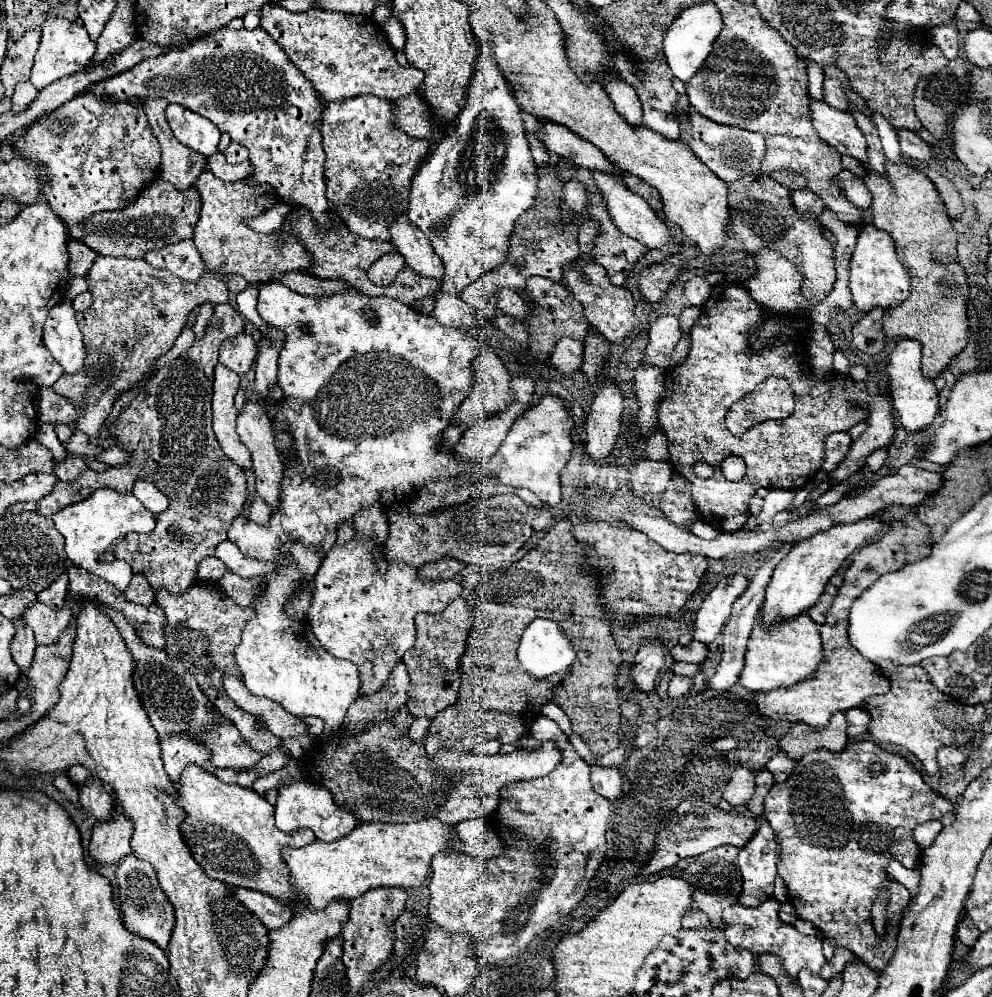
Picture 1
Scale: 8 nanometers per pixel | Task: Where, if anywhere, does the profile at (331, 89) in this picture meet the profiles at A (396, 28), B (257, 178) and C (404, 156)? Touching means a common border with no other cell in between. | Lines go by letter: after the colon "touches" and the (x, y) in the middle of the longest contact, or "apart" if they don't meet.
A: touches (387, 40)
B: touches (293, 64)
C: touches (361, 95)

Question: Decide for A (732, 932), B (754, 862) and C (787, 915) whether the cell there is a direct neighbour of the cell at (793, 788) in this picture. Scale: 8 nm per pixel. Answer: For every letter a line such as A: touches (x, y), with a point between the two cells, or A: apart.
A: touches (822, 950)
B: touches (774, 842)
C: touches (794, 908)

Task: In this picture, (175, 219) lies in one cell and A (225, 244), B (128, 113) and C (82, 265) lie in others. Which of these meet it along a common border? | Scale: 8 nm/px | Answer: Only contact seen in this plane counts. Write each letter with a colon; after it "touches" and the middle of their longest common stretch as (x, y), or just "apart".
A: touches (200, 209)
B: touches (116, 209)
C: touches (83, 243)

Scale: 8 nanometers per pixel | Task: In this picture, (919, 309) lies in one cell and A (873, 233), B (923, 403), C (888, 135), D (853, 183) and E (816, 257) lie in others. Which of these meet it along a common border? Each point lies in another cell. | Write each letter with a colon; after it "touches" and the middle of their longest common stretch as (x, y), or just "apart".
A: touches (899, 261)
B: touches (920, 357)
C: touches (896, 164)
D: touches (869, 191)
E: apart

